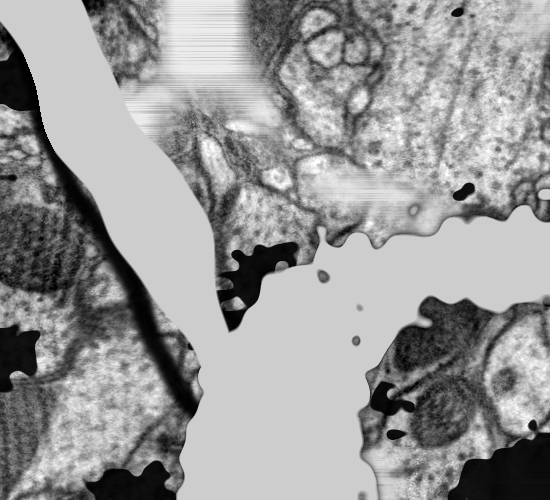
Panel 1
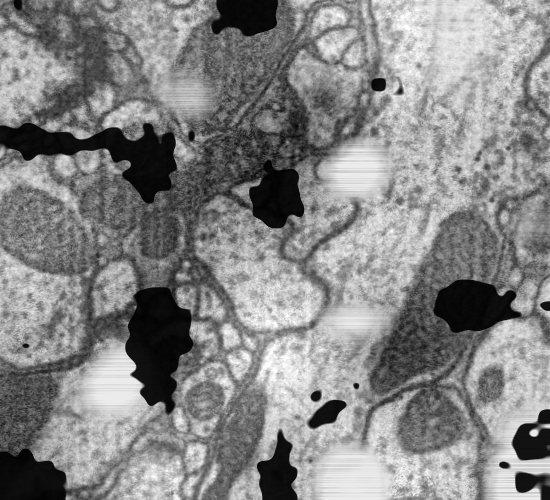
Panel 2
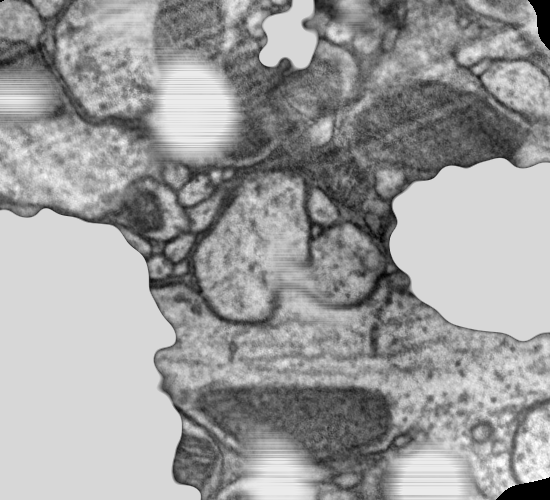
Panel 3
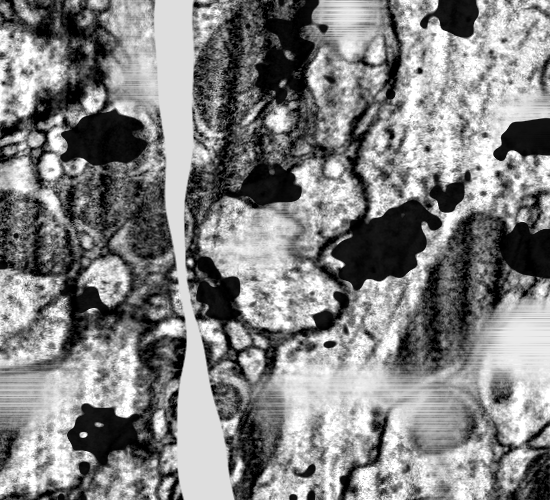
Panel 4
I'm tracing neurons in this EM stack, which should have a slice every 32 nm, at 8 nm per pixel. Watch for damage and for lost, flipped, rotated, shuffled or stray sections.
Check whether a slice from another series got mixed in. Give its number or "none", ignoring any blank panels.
none

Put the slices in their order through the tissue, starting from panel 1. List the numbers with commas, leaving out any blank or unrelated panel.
1, 3, 4, 2

